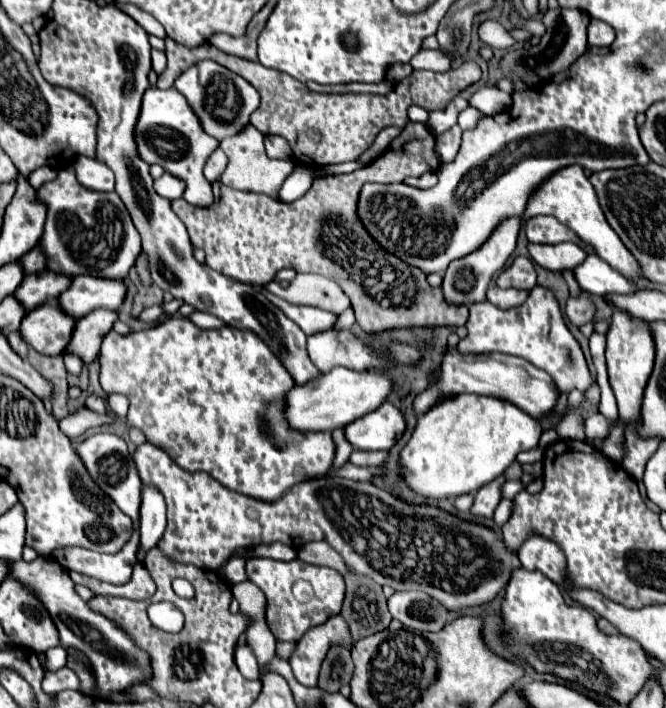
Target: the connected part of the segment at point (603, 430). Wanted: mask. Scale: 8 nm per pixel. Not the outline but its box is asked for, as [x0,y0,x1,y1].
[585,413,609,443]

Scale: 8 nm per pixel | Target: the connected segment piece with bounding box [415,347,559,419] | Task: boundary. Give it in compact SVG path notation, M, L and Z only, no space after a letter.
M445 347L441 357L441 375L437 383L429 385L417 399L415 399L415 413L423 415L427 409L431 409L439 401L439 393L477 393L477 395L491 395L501 397L505 401L515 403L519 409L529 413L531 417L539 419L545 413L551 413L557 407L557 389L553 379L541 371L535 369L529 361L513 355L503 353L487 353L487 355L471 355L471 353L459 353L457 349Z

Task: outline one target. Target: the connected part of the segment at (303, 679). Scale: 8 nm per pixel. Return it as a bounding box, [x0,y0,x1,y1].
[289,615,353,687]

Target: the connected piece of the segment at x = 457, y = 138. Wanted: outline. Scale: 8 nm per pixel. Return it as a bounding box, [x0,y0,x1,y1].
[435,125,461,165]

